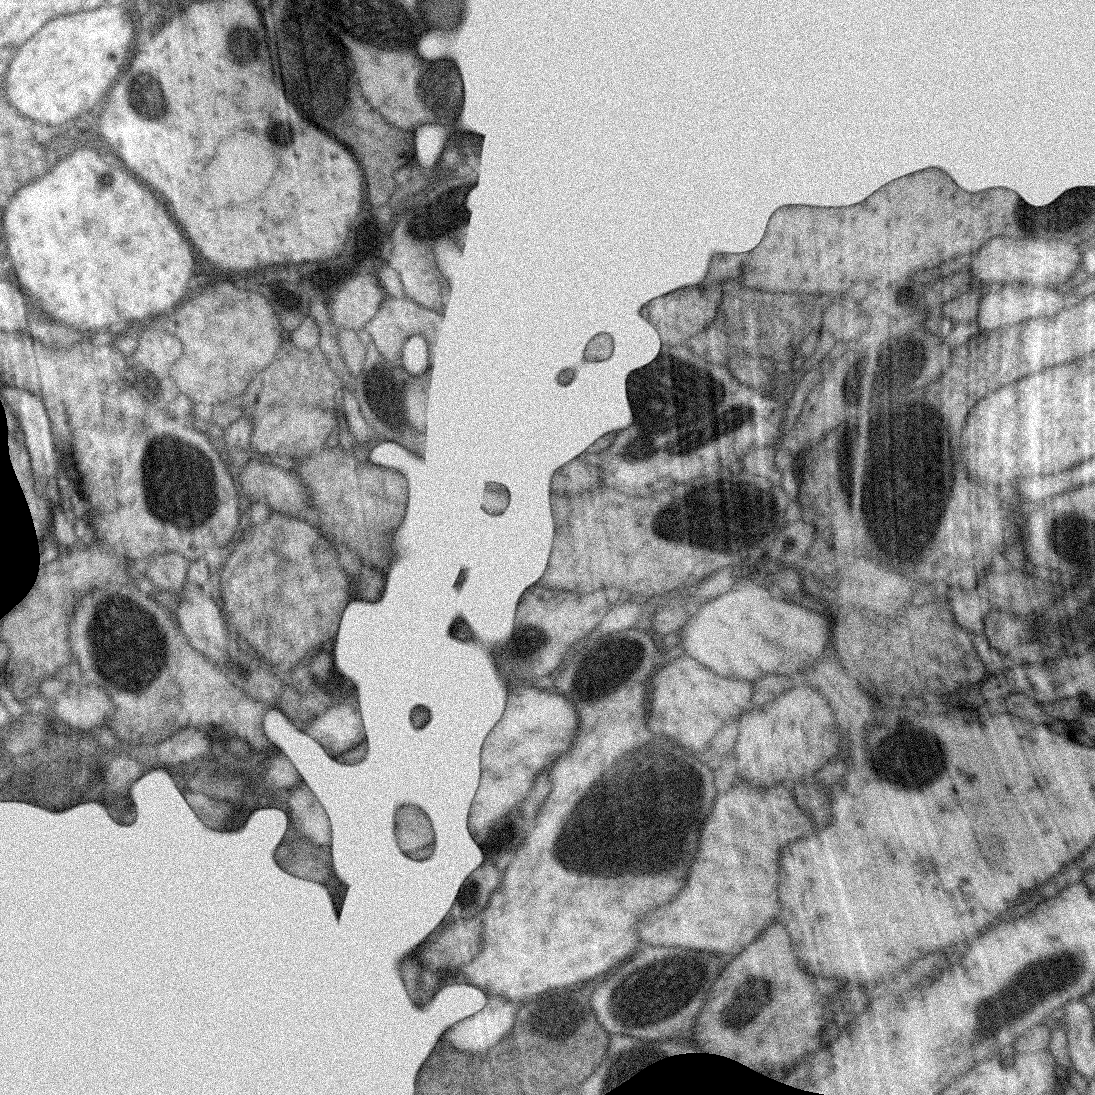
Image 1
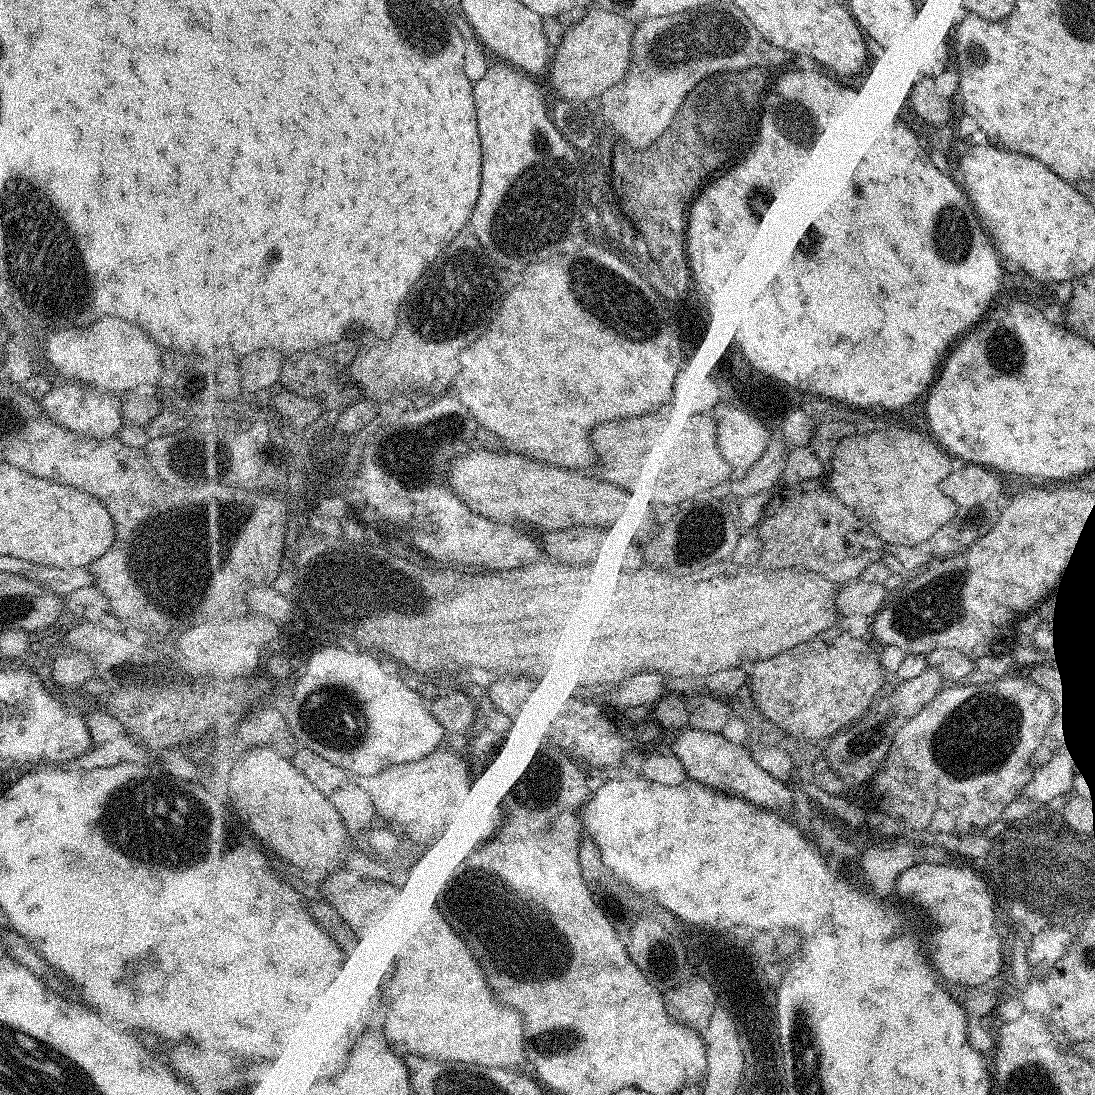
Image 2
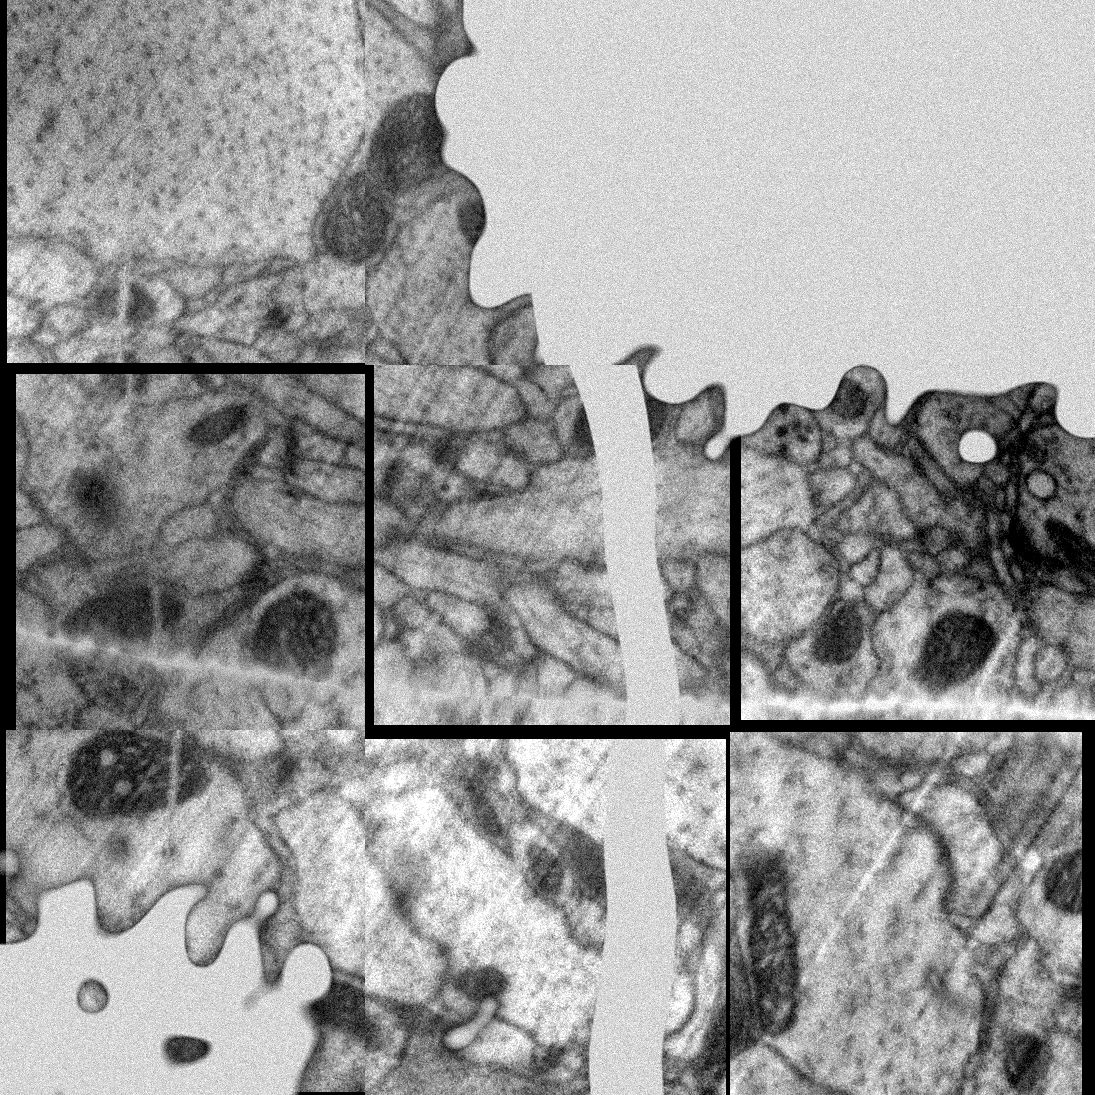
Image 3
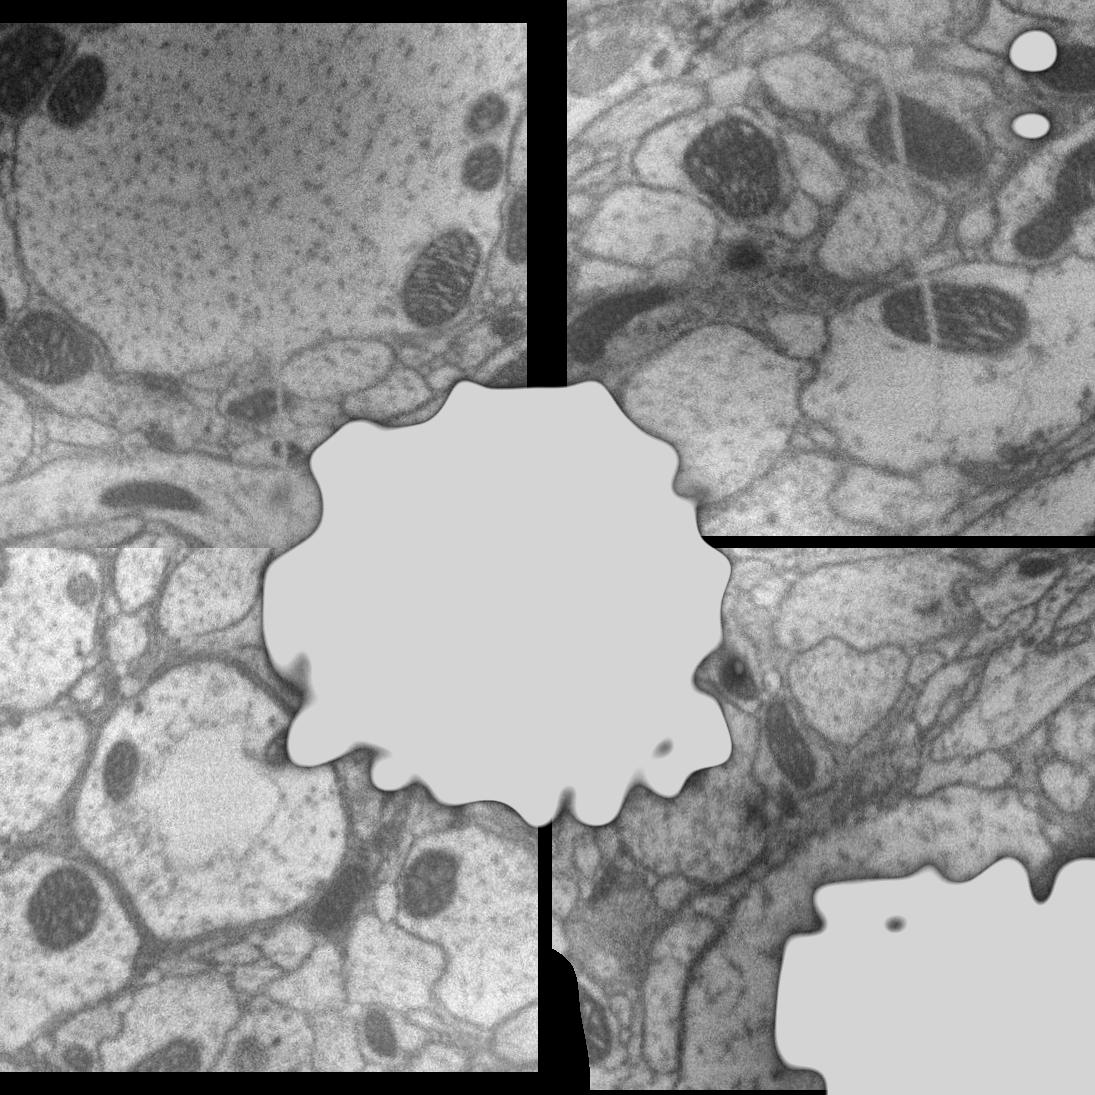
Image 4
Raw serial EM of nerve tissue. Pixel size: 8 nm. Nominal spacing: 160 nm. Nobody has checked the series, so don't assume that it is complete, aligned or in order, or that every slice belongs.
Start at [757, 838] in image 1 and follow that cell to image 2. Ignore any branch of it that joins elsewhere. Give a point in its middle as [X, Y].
[442, 1009]

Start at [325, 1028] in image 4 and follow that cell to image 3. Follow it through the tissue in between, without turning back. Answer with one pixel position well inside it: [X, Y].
[698, 422]

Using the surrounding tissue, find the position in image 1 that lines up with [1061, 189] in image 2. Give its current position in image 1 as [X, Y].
[27, 43]

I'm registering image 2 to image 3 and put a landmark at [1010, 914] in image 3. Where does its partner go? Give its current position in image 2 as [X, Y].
[1032, 984]

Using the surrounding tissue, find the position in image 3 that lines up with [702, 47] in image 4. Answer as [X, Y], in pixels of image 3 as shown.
[325, 506]

